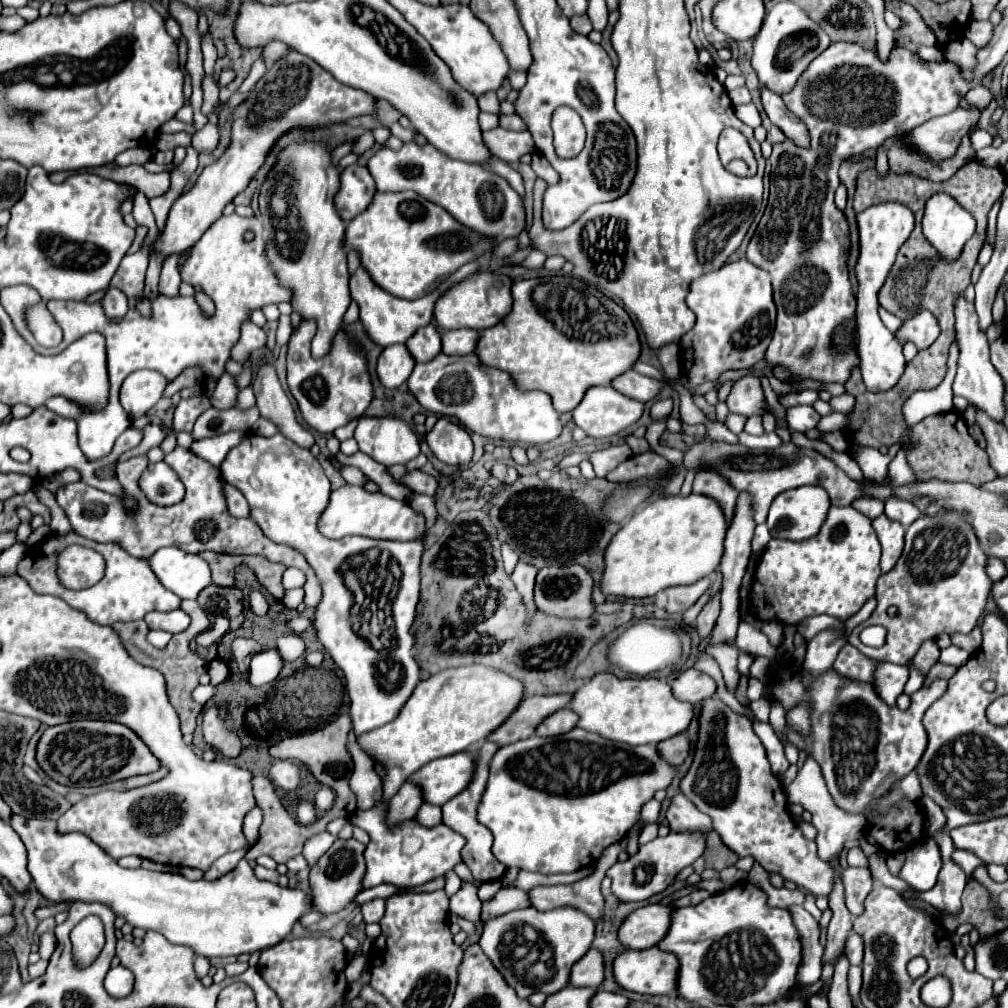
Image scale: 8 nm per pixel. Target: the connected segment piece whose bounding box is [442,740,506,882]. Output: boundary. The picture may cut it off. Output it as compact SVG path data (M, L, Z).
M486 740L478 752L478 770L472 778L472 786L468 786L462 794L458 794L456 798L452 798L450 802L446 802L446 806L442 806L442 822L448 824L452 830L456 830L458 834L462 834L466 838L466 846L462 850L462 856L464 856L464 864L470 868L472 876L480 882L490 882L490 880L498 880L504 876L506 872L506 866L502 862L498 862L492 854L492 834L486 826L482 826L478 820L476 820L476 810L478 810L478 804L480 804L480 798L486 790L486 782L488 782L488 766L490 766L490 760L494 756L494 752L498 750L500 746L496 742L490 742Z

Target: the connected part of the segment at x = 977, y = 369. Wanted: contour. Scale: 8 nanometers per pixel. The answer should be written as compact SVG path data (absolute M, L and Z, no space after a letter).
M964 294L956 296L954 318L956 318L956 342L958 342L958 350L960 350L958 372L956 372L956 378L954 378L954 394L968 398L972 404L982 408L990 418L994 418L996 422L1002 424L1004 414L1006 414L1004 382L1002 382L1000 374L996 372L996 368L990 362L988 338L986 338L986 332L982 332L980 326L978 326L974 302L968 302L964 298Z

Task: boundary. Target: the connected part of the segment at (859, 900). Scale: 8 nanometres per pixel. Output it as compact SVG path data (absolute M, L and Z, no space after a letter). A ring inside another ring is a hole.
M846 868L842 870L842 880L846 886L846 906L854 916L860 916L864 912L864 900L872 890L870 870Z

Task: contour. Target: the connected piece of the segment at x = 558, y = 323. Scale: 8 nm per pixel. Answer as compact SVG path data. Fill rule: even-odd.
M552 276L514 282L512 294L512 312L500 324L480 334L476 356L486 366L510 372L522 390L544 390L546 394L550 394L552 406L560 414L572 412L576 404L580 404L588 388L610 386L614 378L632 370L632 366L638 362L642 354L642 344L634 322L620 304L602 294L598 288L572 276Z

